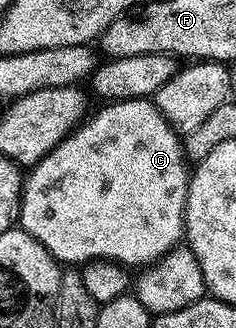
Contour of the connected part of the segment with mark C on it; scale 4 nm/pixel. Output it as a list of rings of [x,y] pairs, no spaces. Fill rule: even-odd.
[[[152,98],[128,99],[118,103],[106,102],[92,115],[93,112],[84,121],[78,123],[70,131],[67,138],[59,141],[59,145],[55,145],[55,149],[51,149],[38,163],[28,168],[21,188],[20,230],[27,232],[31,237],[35,237],[35,241],[39,241],[39,245],[47,248],[53,254],[54,259],[62,265],[84,265],[94,261],[108,261],[119,263],[126,269],[134,269],[133,267],[148,268],[176,248],[182,242],[185,234],[185,202],[189,193],[189,176],[191,174],[185,144],[182,136],[173,130],[173,126],[165,119]]]

